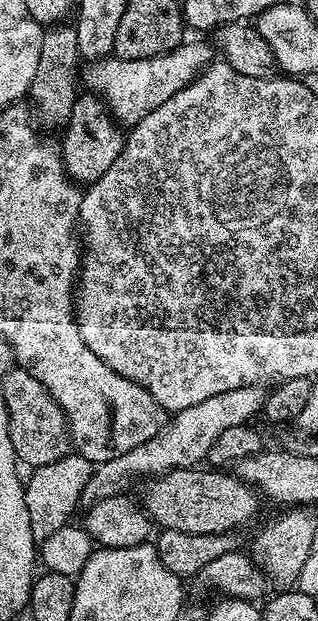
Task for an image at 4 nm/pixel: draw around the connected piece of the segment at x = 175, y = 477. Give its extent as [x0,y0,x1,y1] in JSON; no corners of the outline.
[143,468,258,534]

